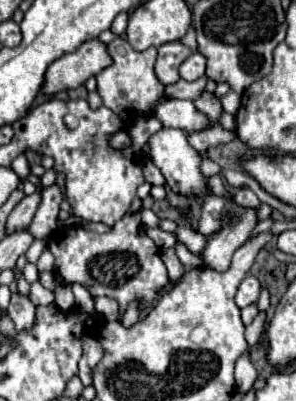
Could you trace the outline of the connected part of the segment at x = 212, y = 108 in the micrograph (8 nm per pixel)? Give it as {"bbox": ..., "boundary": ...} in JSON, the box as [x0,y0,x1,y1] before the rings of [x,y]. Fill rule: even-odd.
{"bbox":[194,90,224,126],"boundary":[[[202,90],[202,94],[194,100],[194,106],[208,118],[210,126],[216,124],[218,118],[222,116],[222,112],[224,112],[220,98],[214,92],[208,92],[208,90]]]}

